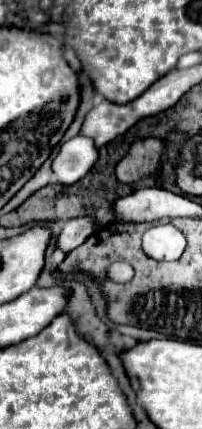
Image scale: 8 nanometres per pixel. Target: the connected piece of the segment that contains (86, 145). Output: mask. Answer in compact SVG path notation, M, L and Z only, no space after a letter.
M76 136L62 144L60 154L52 162L52 170L56 174L56 180L62 184L78 182L98 160L100 152L94 146L92 138Z

